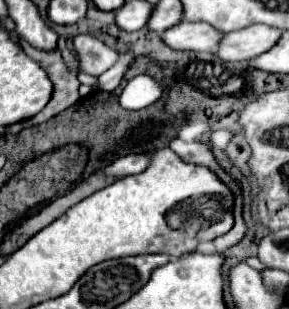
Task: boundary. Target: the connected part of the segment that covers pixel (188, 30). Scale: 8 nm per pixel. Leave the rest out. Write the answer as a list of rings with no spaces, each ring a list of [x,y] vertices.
[[[179,22],[167,32],[161,34],[161,40],[173,48],[173,50],[197,50],[207,52],[217,48],[217,40],[221,38],[221,32],[217,32],[209,24],[201,22]]]

